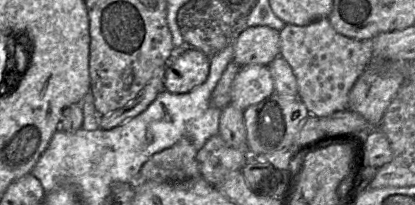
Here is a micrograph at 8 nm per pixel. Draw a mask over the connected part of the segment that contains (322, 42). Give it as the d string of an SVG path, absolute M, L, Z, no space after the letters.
M327 17L315 20L305 26L286 24L280 31L280 56L287 61L296 77L299 98L308 112L318 118L348 109L350 90L373 60L369 42L354 40L339 34Z

